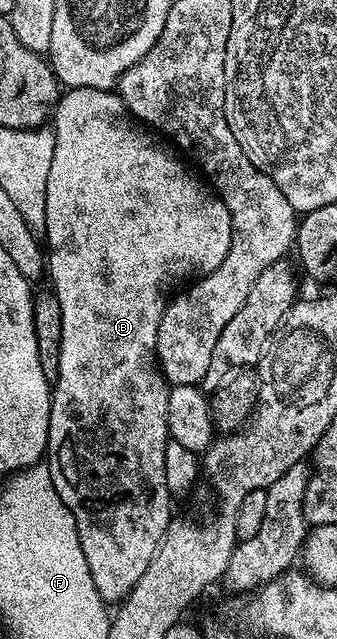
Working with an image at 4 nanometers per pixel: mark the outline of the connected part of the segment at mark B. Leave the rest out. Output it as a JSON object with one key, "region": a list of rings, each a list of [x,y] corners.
{"region":[[[68,88],[57,100],[51,116],[51,129],[55,133],[55,157],[51,157],[51,173],[47,173],[47,217],[43,235],[44,238],[49,238],[47,277],[49,275],[53,282],[51,287],[61,310],[61,348],[59,373],[51,387],[53,404],[49,414],[47,466],[59,497],[63,497],[63,505],[71,509],[77,522],[83,557],[87,557],[87,569],[91,569],[91,581],[95,581],[95,589],[99,589],[102,599],[106,601],[121,601],[136,587],[137,578],[147,569],[149,558],[157,552],[157,545],[161,542],[171,518],[168,507],[171,496],[163,469],[163,457],[171,441],[169,422],[165,419],[169,412],[170,384],[166,383],[165,375],[157,362],[157,330],[167,302],[164,287],[176,288],[177,279],[192,280],[219,269],[231,245],[231,213],[227,205],[223,205],[223,201],[196,174],[193,176],[175,156],[169,155],[164,142],[157,143],[158,136],[152,130],[139,125],[138,120],[125,108],[120,94],[112,90]]]}

